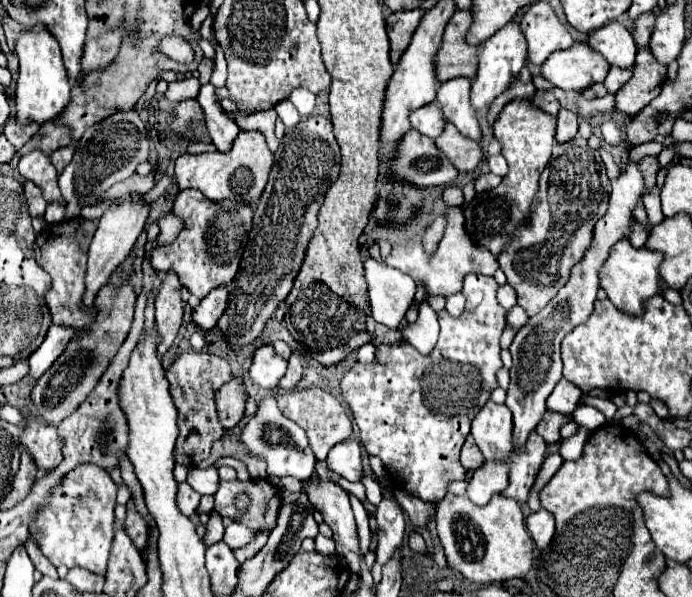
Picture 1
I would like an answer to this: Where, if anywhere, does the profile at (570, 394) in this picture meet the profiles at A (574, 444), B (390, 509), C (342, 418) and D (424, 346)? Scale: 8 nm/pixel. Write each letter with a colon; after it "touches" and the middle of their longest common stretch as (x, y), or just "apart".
A: apart
B: apart
C: apart
D: apart

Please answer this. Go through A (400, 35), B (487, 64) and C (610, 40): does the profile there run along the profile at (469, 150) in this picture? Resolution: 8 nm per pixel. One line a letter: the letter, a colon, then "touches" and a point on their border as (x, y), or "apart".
A: apart
B: apart
C: apart

